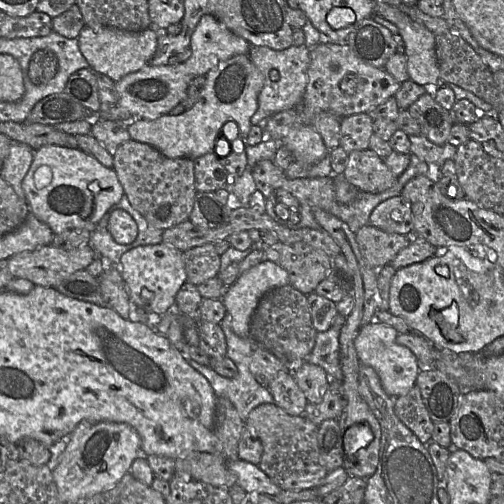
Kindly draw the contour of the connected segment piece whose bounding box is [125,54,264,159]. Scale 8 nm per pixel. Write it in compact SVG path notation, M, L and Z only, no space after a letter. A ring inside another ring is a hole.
M236 55L206 74L200 98L190 109L179 115L168 113L155 119L134 118L125 126L131 139L149 144L169 158L196 159L214 152L215 142L224 124L229 121L238 124L240 137L246 139L252 126L251 118L258 109L258 97L263 85L263 76L249 55Z

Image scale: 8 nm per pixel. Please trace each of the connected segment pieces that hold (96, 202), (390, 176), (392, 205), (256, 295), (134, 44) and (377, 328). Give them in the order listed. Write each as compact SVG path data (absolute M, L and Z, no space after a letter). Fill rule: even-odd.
M46 145L34 151L33 162L22 181L25 198L30 213L49 226L51 231L61 234L72 229L86 229L93 232L102 217L120 202L124 189L113 168L102 165L94 157L79 149L71 149L58 145Z
M370 148L349 153L342 176L361 192L367 193L384 192L393 187L398 180L385 160Z
M398 195L381 202L370 215L370 224L385 232L413 237L413 215L410 202Z
M263 260L247 271L239 274L236 281L225 288L221 300L227 314L231 316L231 327L240 337L250 337L250 322L260 299L272 289L289 285L289 276L279 263Z
M85 25L77 39L80 51L90 68L118 82L124 76L150 64L157 49L158 34L152 27L129 32L111 27L92 28Z
M373 320L361 328L354 341L360 363L371 366L376 371L383 390L392 397L398 397L415 386L421 369L413 352L396 342L397 335L398 332L393 327Z

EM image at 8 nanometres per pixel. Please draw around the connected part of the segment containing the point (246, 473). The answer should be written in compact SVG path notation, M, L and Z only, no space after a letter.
M237 459L229 461L228 468L237 476L236 484L241 486L250 496L258 494L276 496L282 491L258 465Z

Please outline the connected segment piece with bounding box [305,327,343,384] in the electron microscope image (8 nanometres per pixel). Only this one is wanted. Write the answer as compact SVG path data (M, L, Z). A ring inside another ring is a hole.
M332 327L325 332L317 332L315 346L305 362L322 367L331 381L338 381L342 384L339 343L341 328Z

